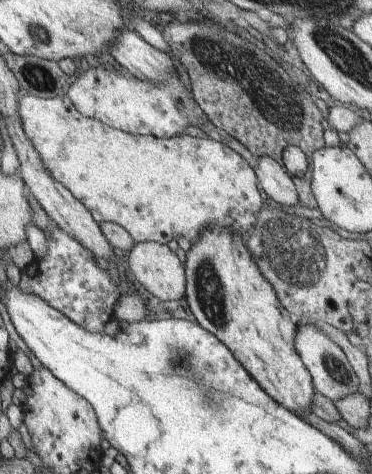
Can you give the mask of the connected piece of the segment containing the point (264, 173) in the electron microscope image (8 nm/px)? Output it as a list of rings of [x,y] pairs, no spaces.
[[[258,157],[257,178],[261,181],[262,191],[269,195],[270,200],[282,206],[298,206],[299,196],[283,163],[273,157]]]

